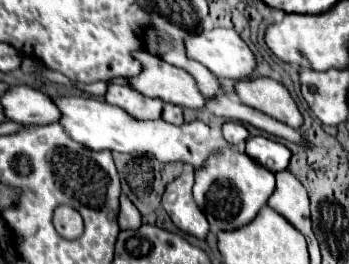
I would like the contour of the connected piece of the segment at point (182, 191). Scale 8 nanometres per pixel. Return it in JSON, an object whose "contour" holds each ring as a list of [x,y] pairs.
{"contour":[[[183,172],[177,180],[173,180],[163,194],[163,208],[179,230],[195,238],[205,238],[209,222],[193,202],[193,182],[193,172]]]}

